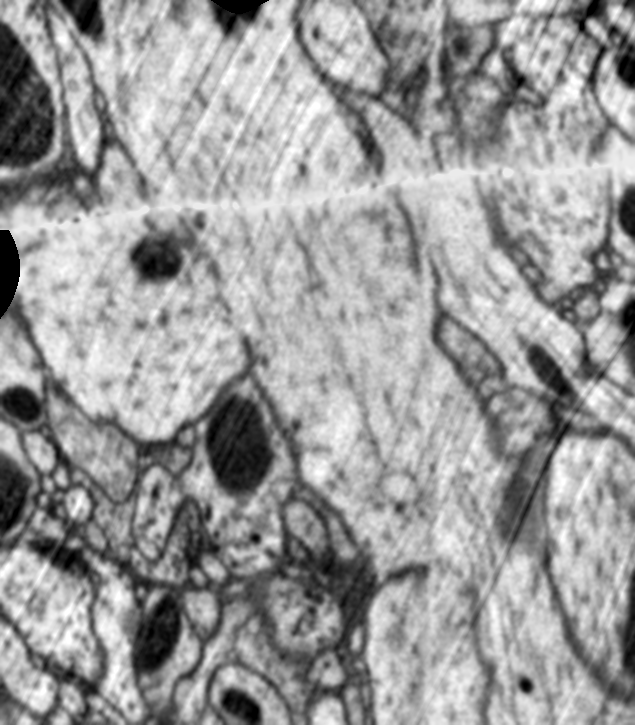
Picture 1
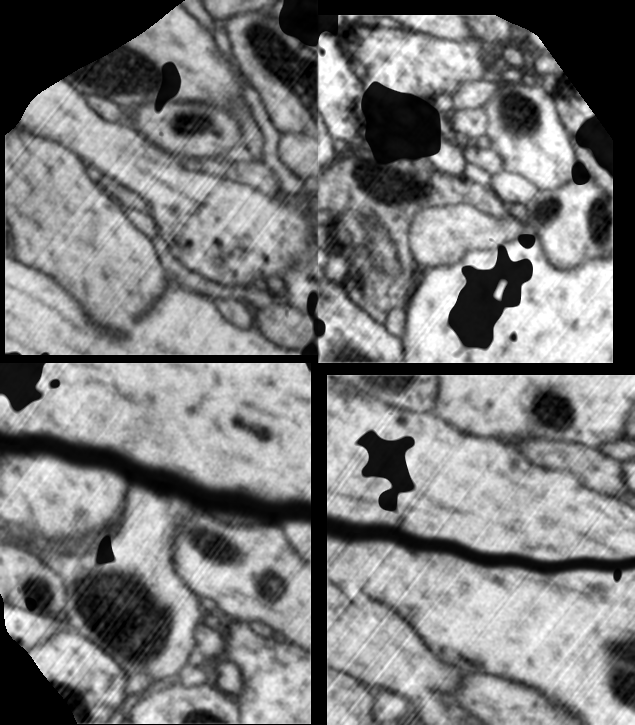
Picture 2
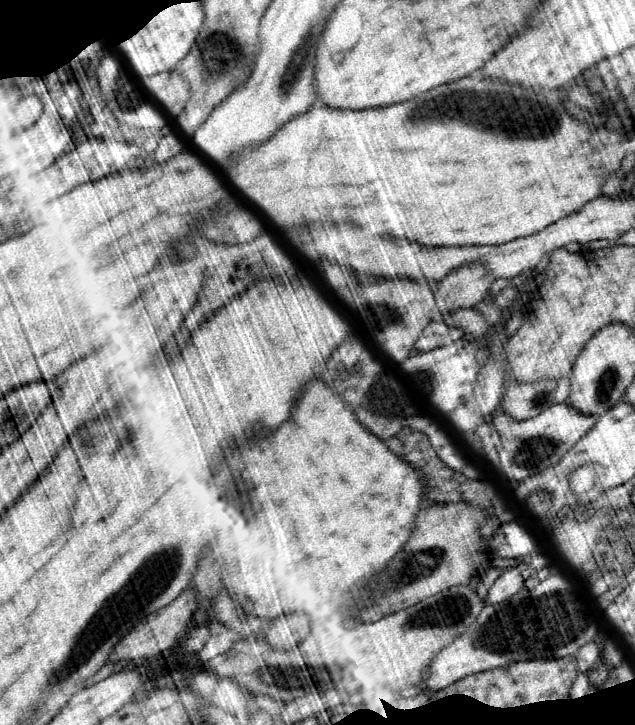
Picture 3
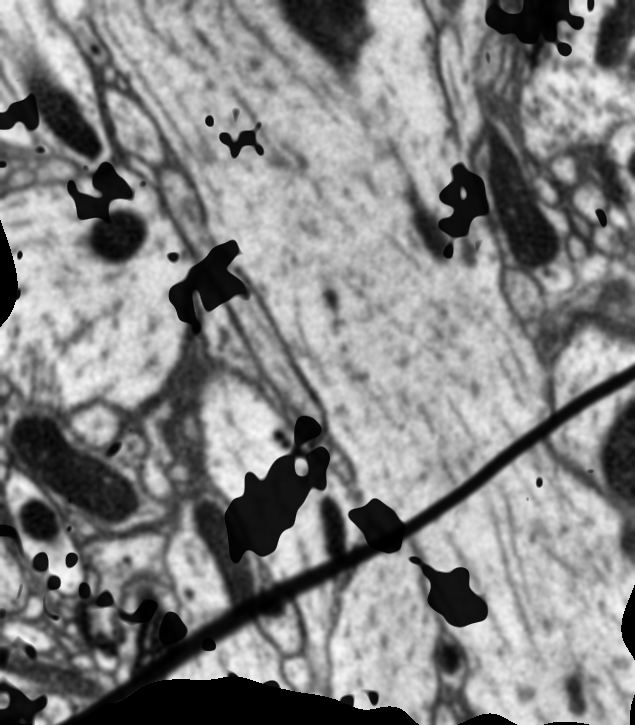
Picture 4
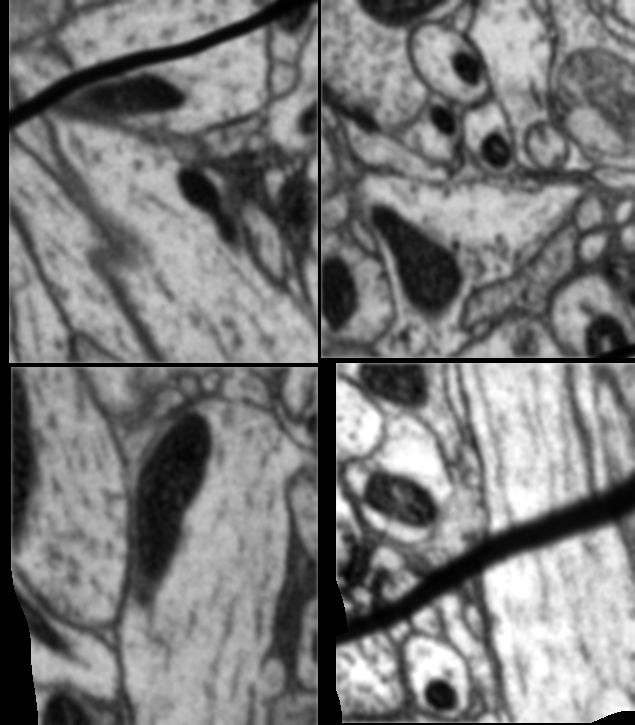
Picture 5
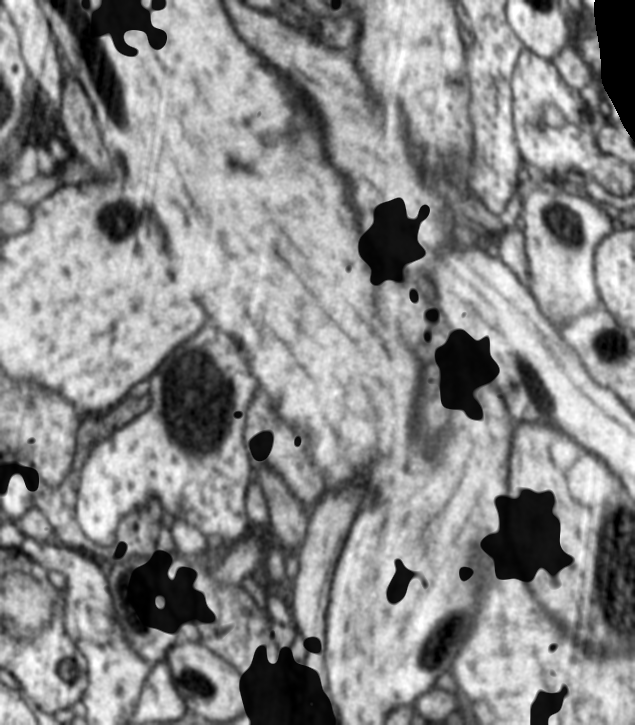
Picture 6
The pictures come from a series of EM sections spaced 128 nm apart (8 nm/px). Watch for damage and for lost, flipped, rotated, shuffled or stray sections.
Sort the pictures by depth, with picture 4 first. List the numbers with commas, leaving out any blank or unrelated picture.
4, 2, 1, 6, 3, 5

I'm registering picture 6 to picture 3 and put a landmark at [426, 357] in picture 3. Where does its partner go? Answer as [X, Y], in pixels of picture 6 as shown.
[244, 476]

